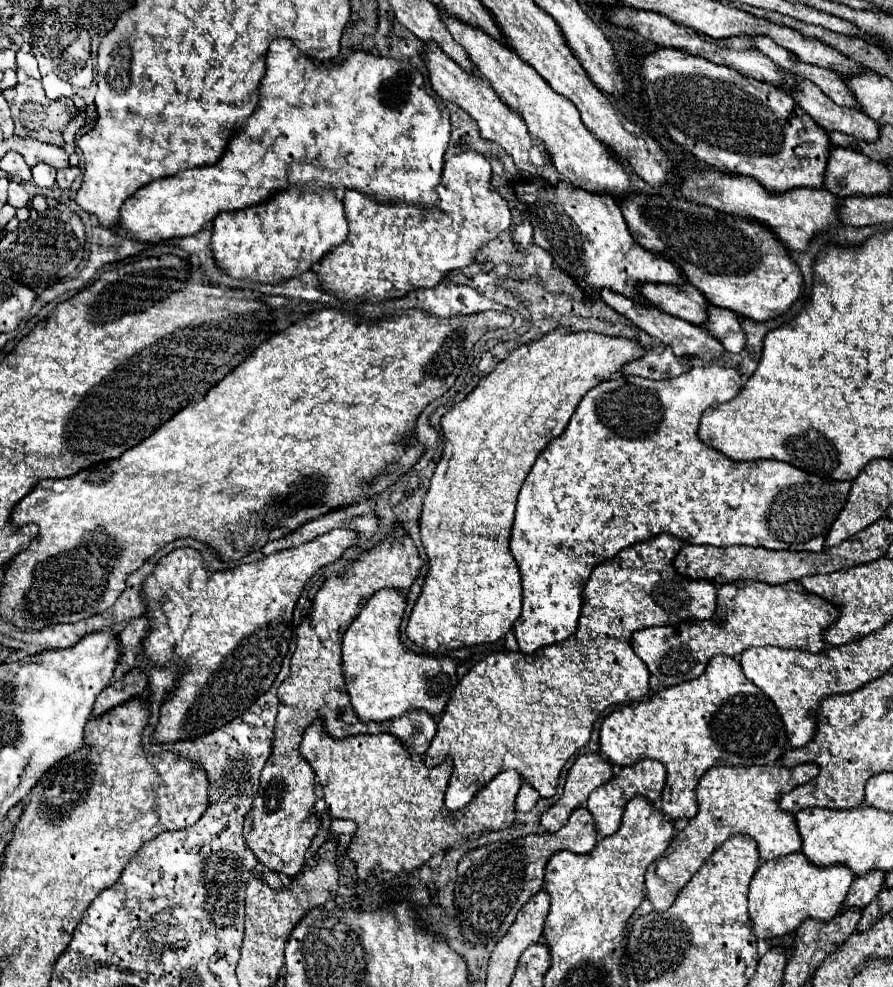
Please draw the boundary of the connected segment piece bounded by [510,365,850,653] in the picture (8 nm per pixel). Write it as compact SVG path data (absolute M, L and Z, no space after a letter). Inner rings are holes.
M708 365L708 367L694 367L676 379L664 379L664 381L652 381L652 379L642 379L642 377L616 377L616 379L600 383L598 387L590 389L582 397L568 427L564 429L564 433L560 437L552 439L546 445L546 449L538 455L532 471L528 473L528 477L520 489L518 503L516 503L516 519L512 525L510 551L518 563L518 569L522 575L522 589L524 589L522 615L514 623L514 635L516 635L516 641L518 641L518 647L522 653L532 653L540 647L560 643L560 641L568 639L572 633L576 633L578 619L582 613L582 589L590 577L590 571L598 563L612 559L624 547L646 541L658 533L674 535L680 541L692 543L692 545L718 545L718 547L750 545L750 547L764 547L764 549L772 549L772 551L782 551L782 549L786 549L786 551L822 551L824 549L824 539L828 535L828 529L832 527L832 521L838 517L838 513L844 507L844 501L848 497L850 481L832 481L832 479L812 477L812 475L796 469L794 465L774 461L774 459L758 459L758 461L746 461L746 463L732 461L698 439L700 415L704 413L704 409L734 399L740 389L742 389L742 385L740 385L740 375L736 373L736 369Z

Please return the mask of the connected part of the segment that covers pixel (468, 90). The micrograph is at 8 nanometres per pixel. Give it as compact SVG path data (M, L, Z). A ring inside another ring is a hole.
M428 43L426 45L426 65L428 65L428 71L430 71L430 85L432 89L444 99L444 101L452 101L456 105L460 105L480 127L480 135L484 139L490 139L494 143L498 143L508 155L512 155L516 167L532 177L540 177L540 179L546 179L548 183L558 183L560 177L558 177L558 171L556 167L552 165L552 157L548 155L546 147L542 145L540 139L534 139L526 125L524 125L524 119L520 113L516 113L512 107L508 107L496 93L494 89L490 87L488 81L484 81L482 77L474 75L474 73L466 73L460 69L458 63L454 63L436 43Z

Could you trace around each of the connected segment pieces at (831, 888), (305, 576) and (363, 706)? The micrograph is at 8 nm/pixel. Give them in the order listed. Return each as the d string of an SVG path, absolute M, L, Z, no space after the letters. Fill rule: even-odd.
M800 851L762 863L750 881L748 893L754 937L762 941L782 939L794 933L806 919L816 919L820 923L832 921L852 881L852 871L844 869L844 865L836 865L836 869L816 869Z
M332 529L300 547L282 549L256 563L246 563L226 571L208 571L204 567L202 553L192 547L180 547L162 557L152 577L144 583L144 595L148 601L146 617L152 621L152 631L144 639L144 651L146 657L158 665L168 665L172 661L186 663L186 673L178 678L174 693L169 695L160 709L154 741L168 743L208 733L218 725L232 721L232 717L252 705L260 693L268 691L280 671L280 661L288 653L294 631L292 611L304 585L318 569L338 561L354 543L358 543L358 531Z
M382 589L368 599L344 633L342 673L352 709L362 723L384 723L414 709L424 709L432 717L440 717L458 683L456 663L452 659L414 655L400 643L398 627L404 607L406 599L400 591Z

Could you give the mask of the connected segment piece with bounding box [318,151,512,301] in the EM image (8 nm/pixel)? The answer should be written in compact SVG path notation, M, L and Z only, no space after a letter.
M476 151L460 153L446 159L440 183L438 207L420 209L420 205L408 205L400 201L378 203L358 189L346 189L344 207L350 233L342 245L332 249L318 263L318 277L326 291L346 301L394 299L418 287L434 287L442 281L442 277L446 277L448 271L470 265L480 245L484 245L484 241L508 229L512 219L506 199L496 189L492 189L492 167L488 159Z

